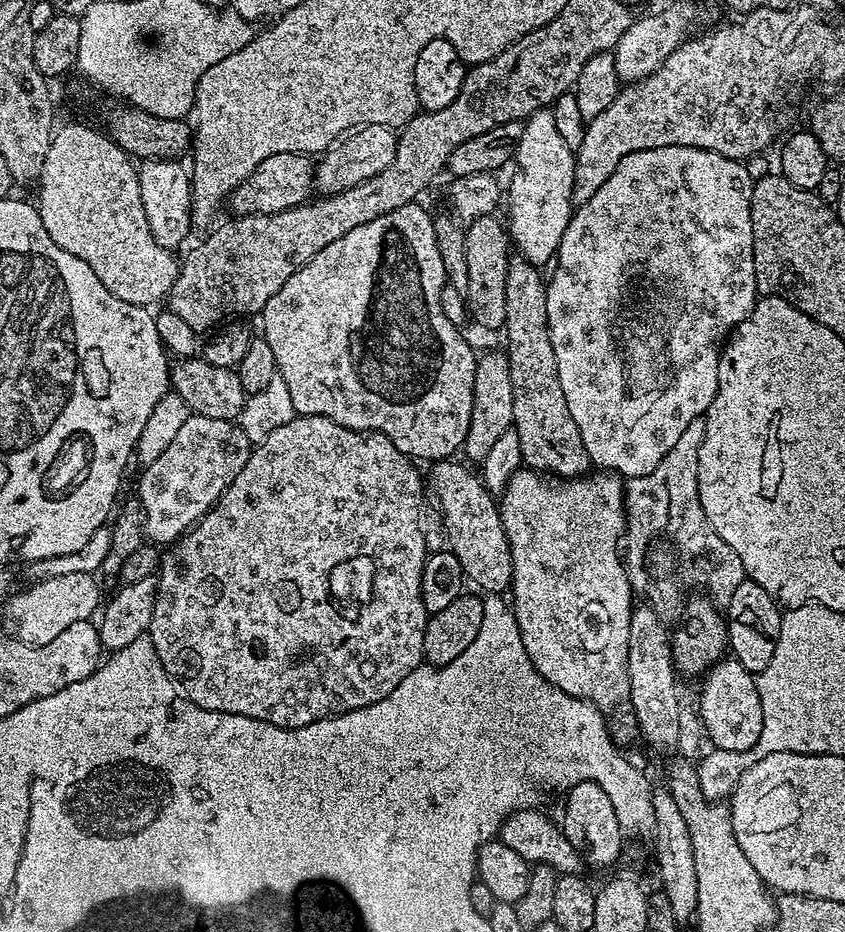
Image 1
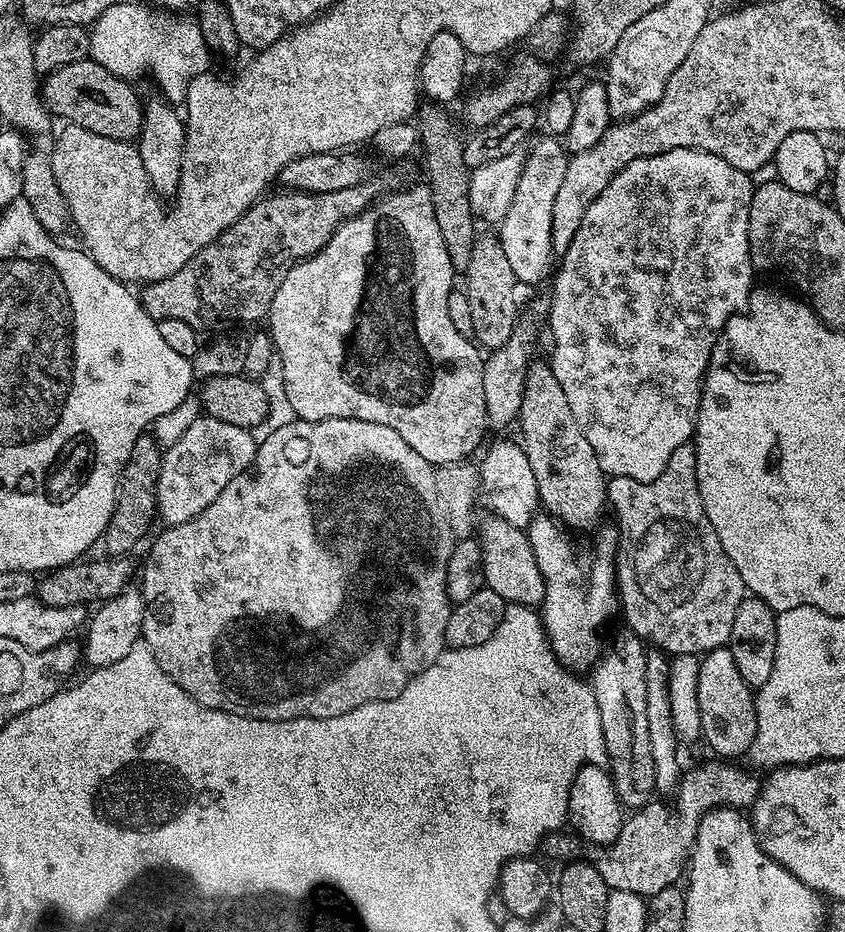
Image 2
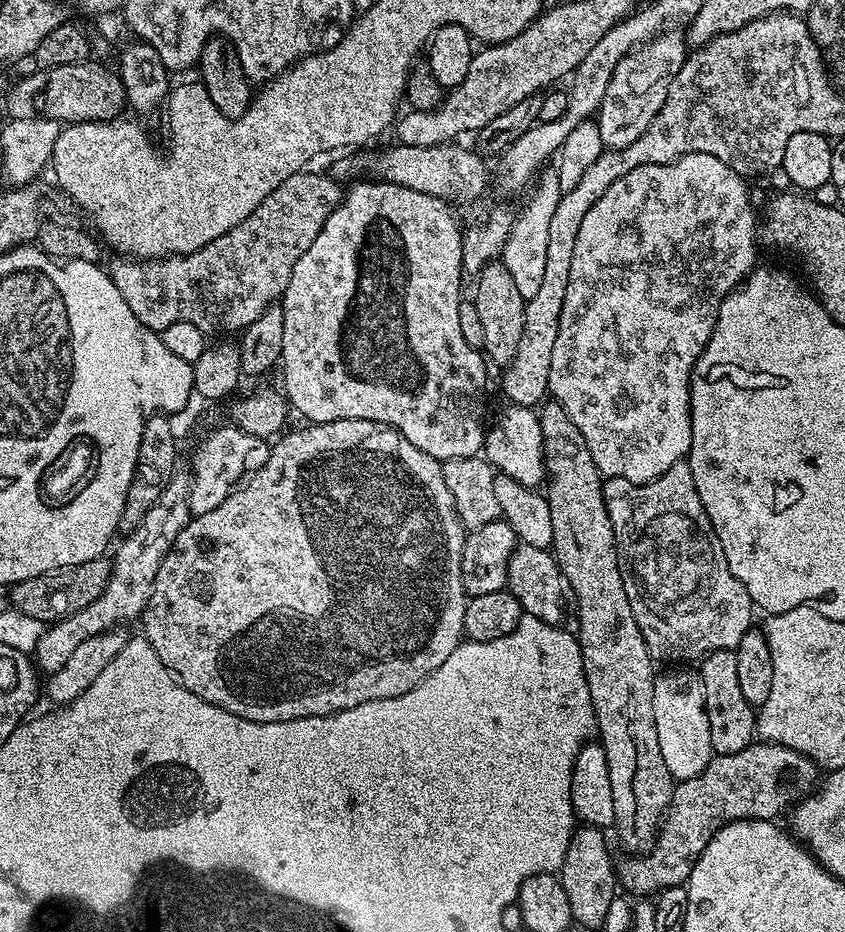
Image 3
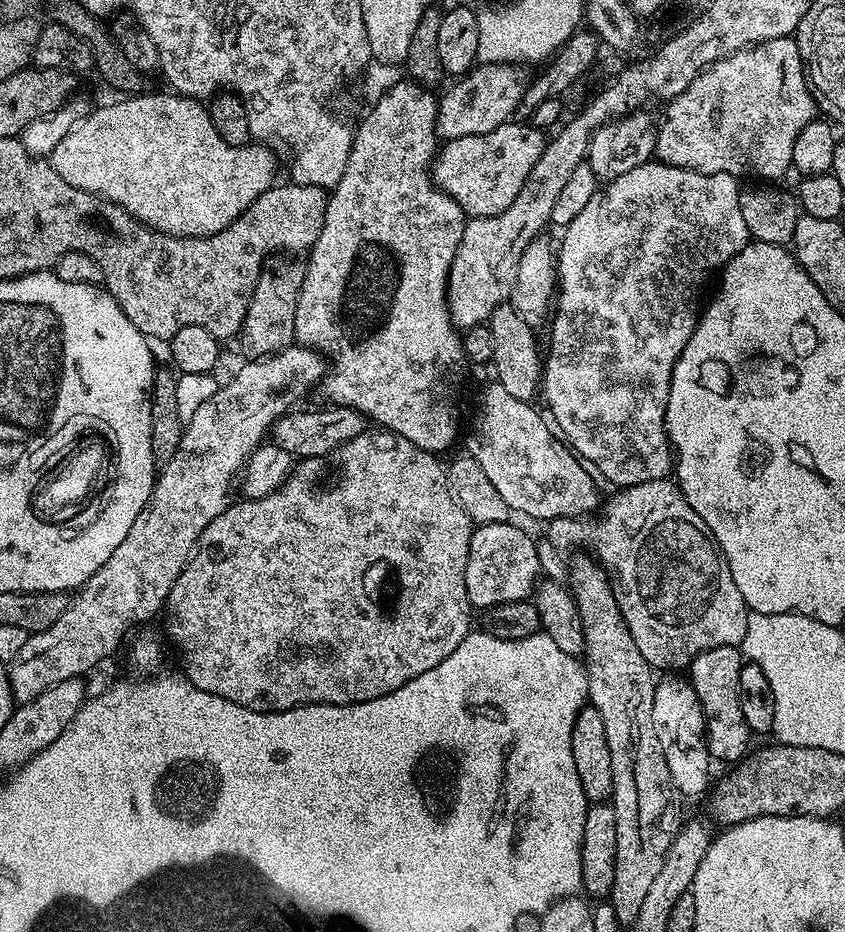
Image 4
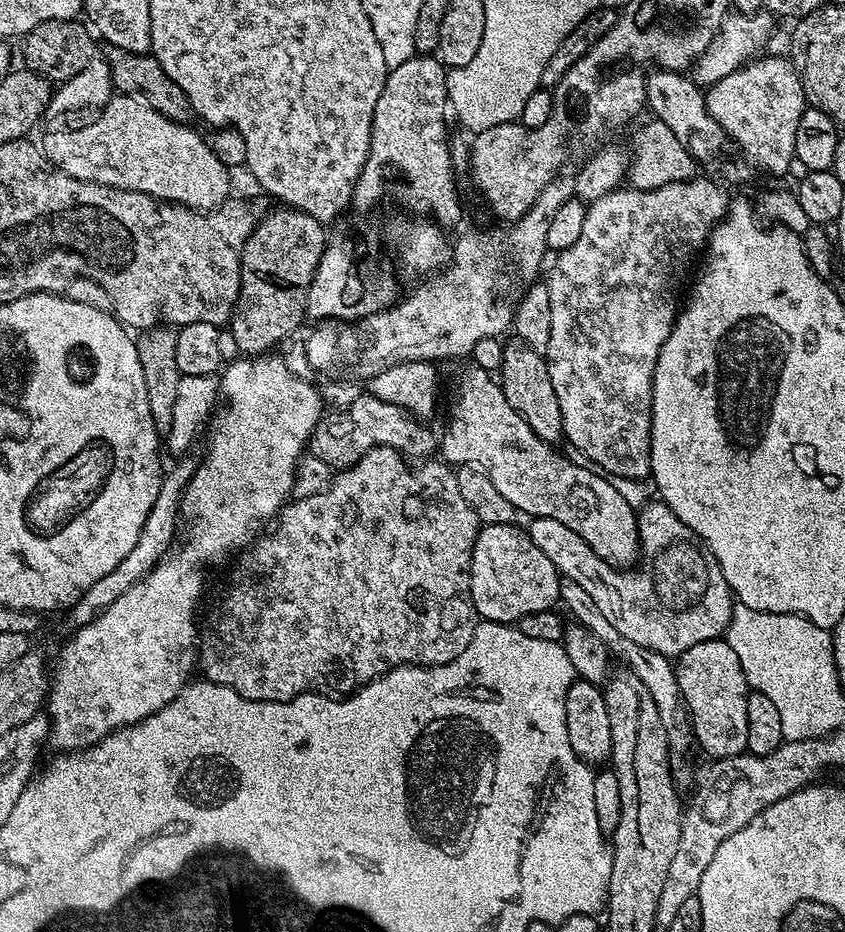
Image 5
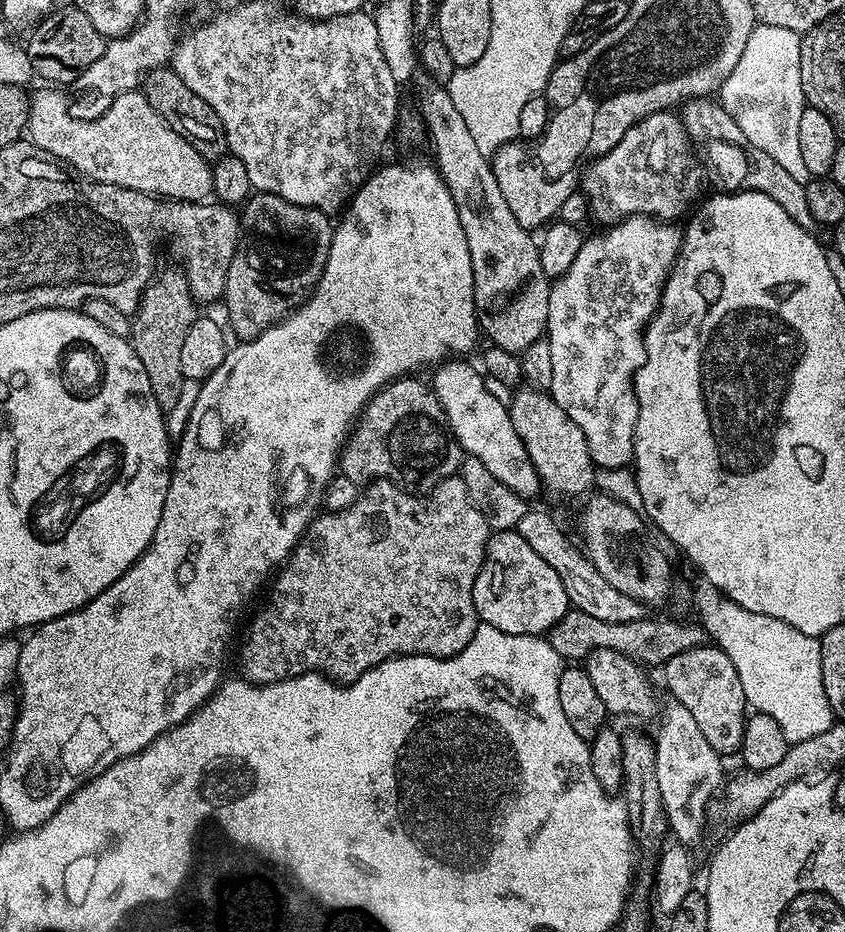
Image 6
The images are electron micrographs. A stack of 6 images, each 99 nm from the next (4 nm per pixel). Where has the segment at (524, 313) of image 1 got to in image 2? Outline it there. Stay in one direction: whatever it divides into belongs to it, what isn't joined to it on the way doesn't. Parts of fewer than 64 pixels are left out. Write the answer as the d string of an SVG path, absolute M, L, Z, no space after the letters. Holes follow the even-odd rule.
M533 359L528 365L518 417L519 428L518 440L523 445L525 457L529 460L530 469L533 470L537 492L540 495L539 503L565 529L577 528L578 531L584 532L587 528L594 527L599 522L604 508L606 512L606 474L598 466L594 446L590 446L586 434L582 434L582 426L578 426L578 418L574 418L574 410L570 410L570 402L566 402L566 394L562 391L562 386L558 386L558 378L554 378L551 363L544 361L543 364L542 361Z

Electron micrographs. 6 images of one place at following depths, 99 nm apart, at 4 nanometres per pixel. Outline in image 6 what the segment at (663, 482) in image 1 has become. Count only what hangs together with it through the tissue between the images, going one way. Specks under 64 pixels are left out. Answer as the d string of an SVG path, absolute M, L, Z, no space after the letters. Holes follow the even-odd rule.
M529 510L522 518L522 522L516 524L515 531L521 532L526 542L530 542L534 550L538 550L541 558L554 567L554 572L561 578L566 589L571 607L591 614L593 618L602 618L602 622L634 622L645 615L645 605L634 598L627 597L626 594L619 593L608 584L589 558L578 546L577 549L570 542L548 513Z

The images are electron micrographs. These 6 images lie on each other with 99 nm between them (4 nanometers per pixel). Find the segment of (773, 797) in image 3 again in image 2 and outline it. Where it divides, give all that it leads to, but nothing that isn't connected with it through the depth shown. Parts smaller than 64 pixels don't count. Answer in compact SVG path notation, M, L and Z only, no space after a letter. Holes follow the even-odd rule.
M716 763L720 764L700 764L681 775L674 792L676 812L667 816L653 806L645 806L627 817L626 839L619 845L620 852L612 852L598 860L600 873L609 889L632 891L647 898L658 894L658 890L673 887L679 881L676 879L684 868L684 859L689 859L704 816L713 808L727 806L744 810L755 802L761 781L755 780L746 769L735 768L732 765L735 763Z

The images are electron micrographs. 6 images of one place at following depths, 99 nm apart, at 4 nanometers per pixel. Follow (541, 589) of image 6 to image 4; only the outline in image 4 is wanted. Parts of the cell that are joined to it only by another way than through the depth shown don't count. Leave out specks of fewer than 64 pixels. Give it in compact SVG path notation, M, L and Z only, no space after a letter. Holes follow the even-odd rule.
M508 524L473 527L466 558L466 594L470 598L473 609L487 610L496 608L499 604L513 604L516 600L529 599L541 579L542 573L536 549L537 541L512 527Z

